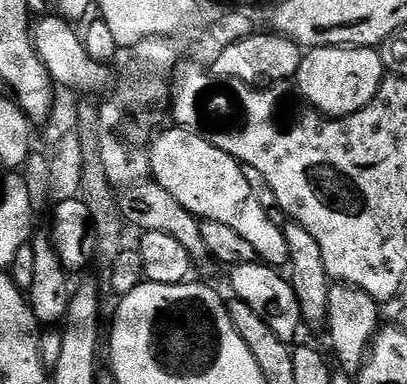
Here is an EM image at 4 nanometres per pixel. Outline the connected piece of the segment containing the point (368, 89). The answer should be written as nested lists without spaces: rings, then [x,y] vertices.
[[[326,46],[311,48],[304,53],[301,68],[295,73],[293,82],[299,85],[312,111],[328,118],[344,118],[353,112],[361,112],[361,108],[377,96],[384,77],[378,49],[369,46]]]

